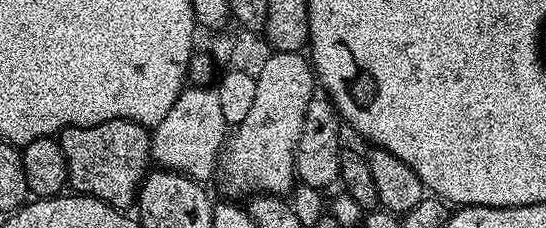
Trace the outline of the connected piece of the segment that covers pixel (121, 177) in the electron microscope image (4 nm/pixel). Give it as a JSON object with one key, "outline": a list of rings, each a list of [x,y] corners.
{"outline":[[[111,120],[89,128],[65,128],[58,139],[66,154],[68,184],[73,193],[93,196],[121,210],[137,203],[140,182],[149,171],[152,155],[152,138],[145,125]]]}

